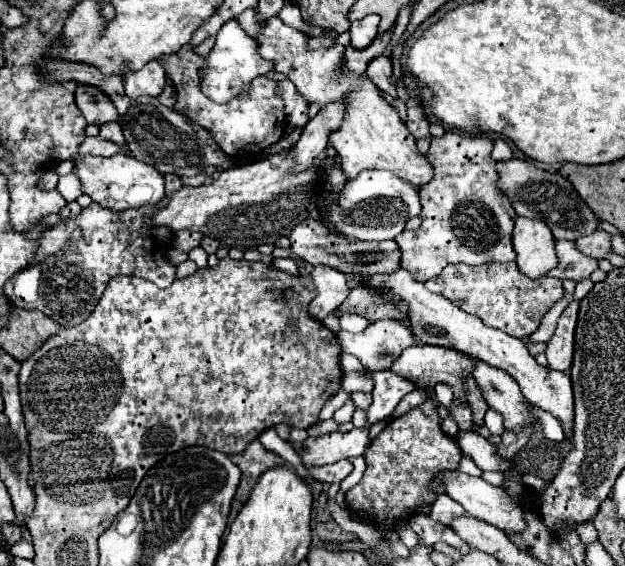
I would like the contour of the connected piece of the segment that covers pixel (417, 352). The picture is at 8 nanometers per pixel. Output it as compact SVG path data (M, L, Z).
M411 345L403 351L403 355L393 363L391 367L393 373L409 379L415 383L415 387L421 387L421 389L435 389L435 385L439 383L445 383L453 389L453 403L451 403L451 409L449 409L449 415L457 421L459 429L461 431L475 431L479 435L485 437L487 427L485 425L477 425L473 423L473 411L471 411L471 405L467 401L467 379L471 377L473 373L473 357L467 357L465 353L461 351L453 351L453 349L447 349L447 347L433 347L433 345Z

